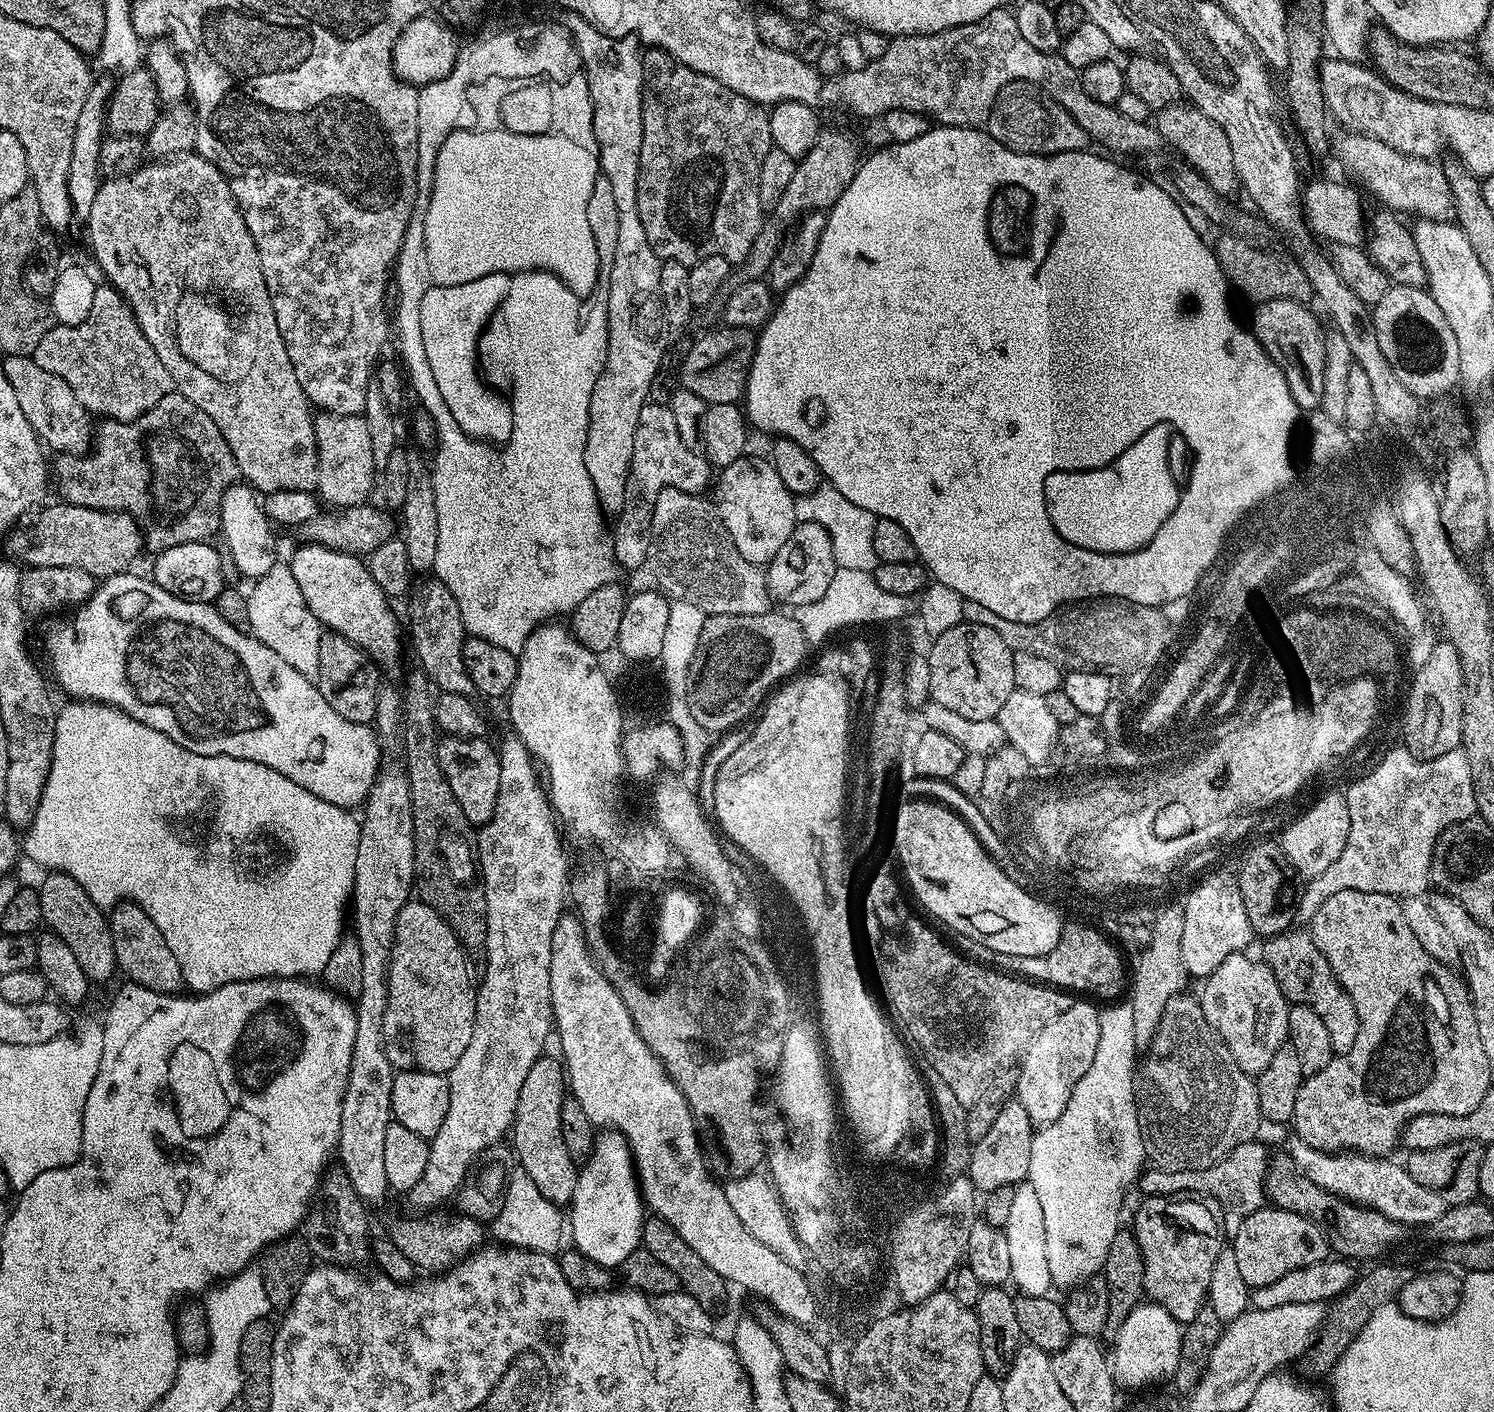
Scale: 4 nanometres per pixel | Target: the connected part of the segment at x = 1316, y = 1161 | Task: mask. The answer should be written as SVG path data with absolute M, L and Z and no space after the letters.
M1300 1139L1290 1140L1286 1145L1288 1155L1294 1158L1298 1170L1302 1170L1302 1174L1306 1174L1306 1178L1310 1178L1310 1182L1315 1182L1322 1190L1330 1190L1330 1194L1338 1194L1352 1204L1378 1210L1386 1214L1386 1218L1394 1218L1394 1222L1405 1226L1430 1226L1438 1218L1442 1218L1446 1207L1442 1198L1426 1190L1426 1186L1414 1182L1403 1163L1395 1164L1392 1158L1362 1156L1359 1152L1347 1150L1323 1152Z

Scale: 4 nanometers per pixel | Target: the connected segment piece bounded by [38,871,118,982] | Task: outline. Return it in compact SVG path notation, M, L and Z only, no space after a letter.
M49 871L45 876L48 877L38 884L38 891L42 902L42 921L47 931L58 934L58 938L70 946L74 958L78 958L78 966L82 966L89 981L108 980L112 975L117 975L114 938L110 938L109 917L105 909L93 902L90 894L74 882L69 872Z

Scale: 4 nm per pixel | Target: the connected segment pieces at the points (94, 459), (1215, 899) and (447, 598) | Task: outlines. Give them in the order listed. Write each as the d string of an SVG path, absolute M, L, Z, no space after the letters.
M175 390L166 394L166 398L162 398L162 402L158 402L158 406L146 410L146 414L142 414L133 420L101 419L94 432L94 443L87 453L82 456L57 455L55 459L54 484L55 487L56 484L60 487L60 492L64 495L61 497L67 503L86 506L87 508L97 508L103 512L129 512L140 523L140 531L144 534L147 551L152 551L152 554L159 554L166 551L170 546L182 546L188 542L211 541L213 539L211 536L217 535L221 531L220 507L222 506L223 495L238 480L236 459L226 442L226 438L222 438L222 430L218 430L218 426L214 426L214 418L210 418L210 414L198 410L198 406L194 406L194 402L190 402L190 398L186 398Z
M1223 874L1216 879L1208 880L1188 904L1187 923L1182 930L1182 962L1189 977L1206 978L1230 954L1244 952L1247 944L1254 940L1254 929L1248 921L1248 909L1242 902L1242 893L1237 884L1229 879L1229 874Z
M431 583L421 586L412 604L412 646L420 659L419 667L440 692L471 697L474 689L470 674L466 674L466 662L462 658L466 633L458 602L454 602L454 594L450 594L445 584Z

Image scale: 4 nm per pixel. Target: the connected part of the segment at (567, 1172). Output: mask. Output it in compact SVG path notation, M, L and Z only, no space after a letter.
M541 1054L530 1066L522 1094L518 1098L516 1118L510 1129L510 1141L516 1147L519 1167L530 1174L534 1186L551 1204L564 1206L571 1201L576 1189L578 1164L570 1158L562 1142L562 1102L566 1095L566 1069L555 1055Z

